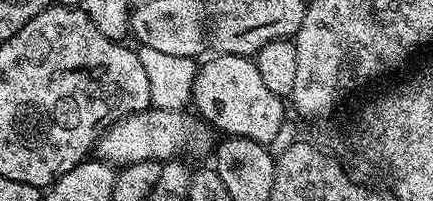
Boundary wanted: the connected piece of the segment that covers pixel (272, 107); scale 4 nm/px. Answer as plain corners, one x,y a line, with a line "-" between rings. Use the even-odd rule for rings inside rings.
217,54
206,66
202,65
193,81
191,106
214,131
234,138
250,138
256,142
273,144
281,125
285,122
286,103
275,92
270,92
267,84
259,76
259,68
252,57
244,54

